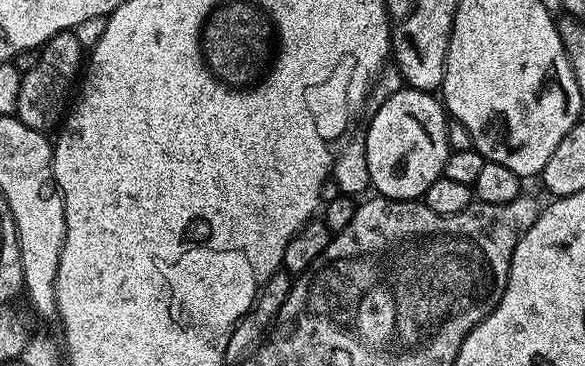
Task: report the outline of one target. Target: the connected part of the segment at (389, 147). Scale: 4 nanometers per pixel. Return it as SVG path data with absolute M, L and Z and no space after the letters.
M405 86L398 93L387 96L381 103L384 104L373 113L372 120L368 123L368 132L366 132L365 135L362 135L362 142L365 147L366 165L369 166L369 181L373 188L376 189L377 187L377 189L380 190L377 192L379 192L385 199L419 200L426 193L426 189L430 189L430 185L434 185L434 181L443 175L444 166L446 165L446 161L450 154L448 138L446 137L446 125L448 124L448 119L446 118L445 108L442 106L441 100L437 98L435 94L427 91L415 91L415 89L410 86Z

